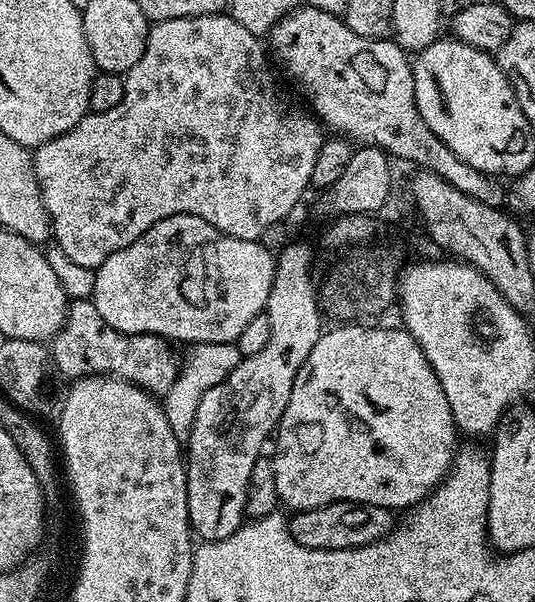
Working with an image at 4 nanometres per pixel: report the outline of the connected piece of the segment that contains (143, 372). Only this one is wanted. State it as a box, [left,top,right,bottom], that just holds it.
[52,298,180,397]

